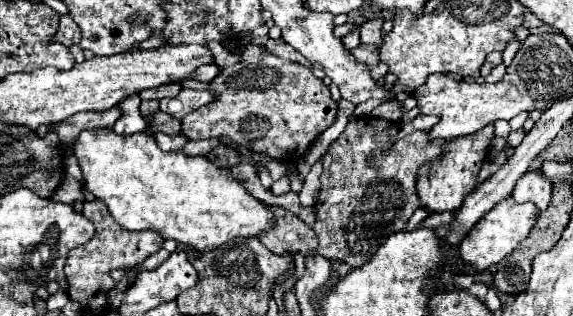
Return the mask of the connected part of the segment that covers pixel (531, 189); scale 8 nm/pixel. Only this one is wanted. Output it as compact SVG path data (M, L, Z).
M530 171L516 183L512 197L516 199L516 203L532 201L540 211L544 211L550 205L552 189L554 187L550 179L544 179L540 171Z

